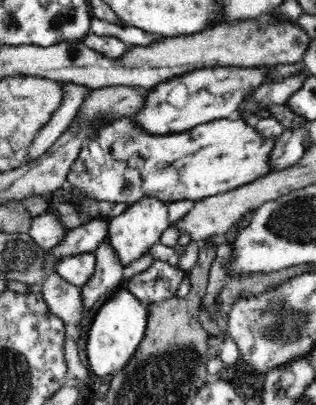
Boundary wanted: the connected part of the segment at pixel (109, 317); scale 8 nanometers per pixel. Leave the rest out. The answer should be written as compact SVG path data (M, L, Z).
M123 286L111 292L110 297L96 311L86 339L87 370L97 378L109 379L122 371L142 343L147 328L148 305Z

